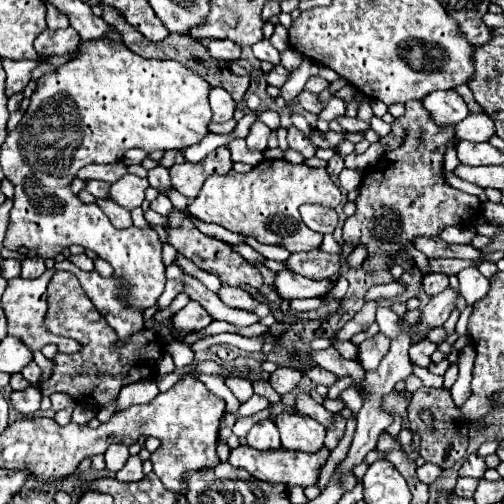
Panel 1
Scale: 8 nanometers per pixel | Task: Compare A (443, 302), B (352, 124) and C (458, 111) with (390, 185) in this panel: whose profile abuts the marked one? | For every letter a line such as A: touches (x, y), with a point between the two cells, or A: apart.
A: apart
B: apart
C: touches (433, 118)

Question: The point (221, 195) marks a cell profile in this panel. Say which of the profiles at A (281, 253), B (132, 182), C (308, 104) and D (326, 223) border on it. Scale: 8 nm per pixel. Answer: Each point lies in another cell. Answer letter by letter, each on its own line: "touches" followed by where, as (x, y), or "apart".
A: touches (269, 243)
B: apart
C: apart
D: touches (305, 222)

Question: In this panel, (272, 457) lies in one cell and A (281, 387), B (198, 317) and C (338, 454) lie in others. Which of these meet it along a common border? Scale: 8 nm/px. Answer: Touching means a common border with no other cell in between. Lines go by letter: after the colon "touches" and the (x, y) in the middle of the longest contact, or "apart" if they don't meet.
A: apart
B: apart
C: touches (322, 466)

